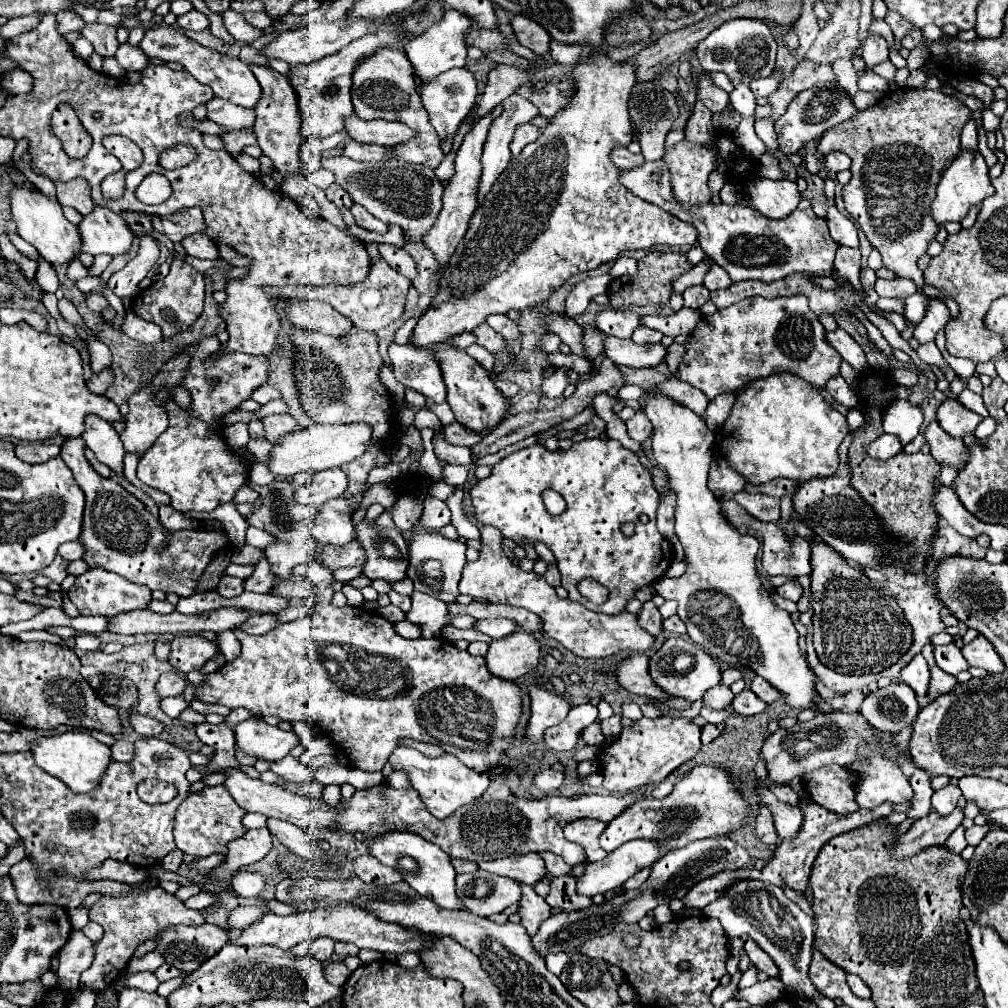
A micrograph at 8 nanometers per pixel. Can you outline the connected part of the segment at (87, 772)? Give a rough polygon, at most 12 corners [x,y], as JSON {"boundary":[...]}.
{"boundary":[[66,732],[32,742],[36,764],[72,792],[98,788],[110,746]]}

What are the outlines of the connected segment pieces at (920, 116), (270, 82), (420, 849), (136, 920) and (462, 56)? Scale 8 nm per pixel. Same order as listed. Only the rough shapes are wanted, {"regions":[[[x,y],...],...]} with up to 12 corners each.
{"regions":[[[896,88],[824,132],[848,214],[914,280],[968,106]],[[250,66],[258,146],[280,176],[300,172],[296,94],[286,76]],[[384,832],[368,842],[442,908],[464,908],[450,856],[414,832]],[[164,888],[102,896],[104,928],[82,990],[114,984],[138,944],[206,918]],[[448,8],[406,42],[418,80],[466,64],[470,16]]]}

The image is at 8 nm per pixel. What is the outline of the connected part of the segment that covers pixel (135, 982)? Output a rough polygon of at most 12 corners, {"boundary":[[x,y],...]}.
{"boundary":[[136,972],[124,978],[124,986],[156,992],[158,978],[152,972]]}

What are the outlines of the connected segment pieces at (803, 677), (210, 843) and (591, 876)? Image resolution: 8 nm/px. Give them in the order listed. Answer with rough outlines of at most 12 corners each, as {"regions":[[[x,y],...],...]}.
{"regions":[[[648,394],[652,454],[676,494],[694,644],[822,712],[790,614],[708,486],[714,432]],[[222,786],[190,794],[176,812],[176,846],[228,854],[248,832]],[[652,840],[622,844],[604,860],[586,864],[578,894],[614,890],[652,866]]]}

